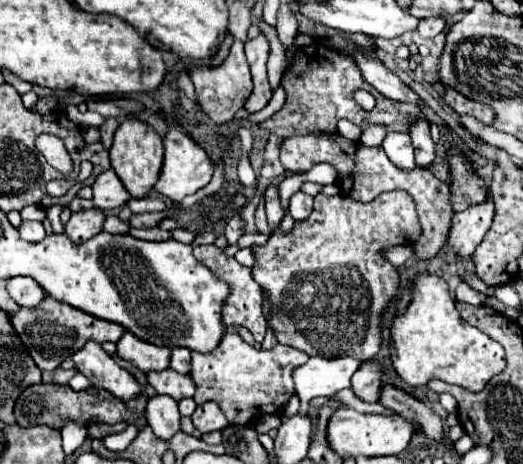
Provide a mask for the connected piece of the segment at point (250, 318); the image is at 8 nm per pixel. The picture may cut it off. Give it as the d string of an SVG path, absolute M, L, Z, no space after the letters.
M198 246L198 248L194 248L194 256L204 266L208 266L218 278L230 282L230 286L232 286L232 294L230 294L228 302L224 304L224 310L222 310L224 324L226 326L244 326L244 328L248 328L252 332L256 342L262 342L264 334L266 334L266 320L262 318L262 290L260 290L258 282L252 278L252 270L242 266L242 264L238 264L236 258L226 256L216 246Z

